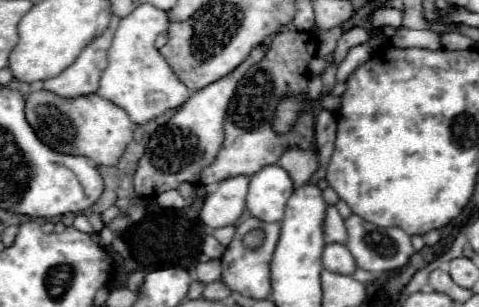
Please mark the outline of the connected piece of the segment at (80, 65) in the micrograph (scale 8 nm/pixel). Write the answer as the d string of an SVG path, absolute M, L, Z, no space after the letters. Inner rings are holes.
M112 16L108 30L102 36L98 36L90 46L86 46L70 68L66 68L54 78L44 80L42 88L62 98L76 98L96 92L100 76L108 66L108 48L112 44L114 32L116 32L116 16Z

